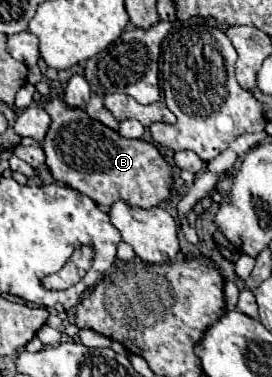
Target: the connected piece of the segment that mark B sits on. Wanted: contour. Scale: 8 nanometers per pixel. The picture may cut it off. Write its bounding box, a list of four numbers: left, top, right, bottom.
[42,100,170,208]

